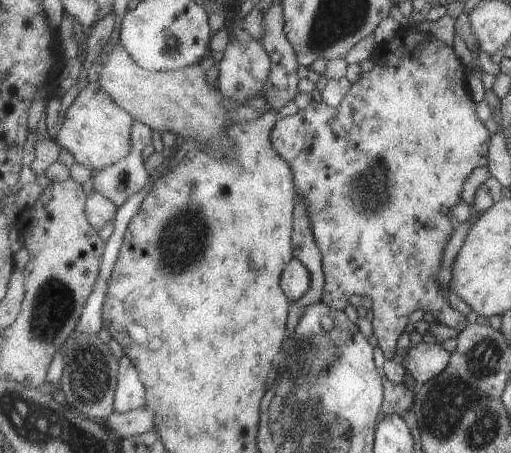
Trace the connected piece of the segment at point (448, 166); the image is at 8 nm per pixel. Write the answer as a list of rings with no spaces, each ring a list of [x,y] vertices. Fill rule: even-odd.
[[[409,33],[405,34],[405,38],[396,36],[386,43],[376,45],[371,59],[374,62],[374,67],[370,71],[362,73],[358,81],[352,84],[349,94],[339,106],[329,106],[323,100],[313,101],[304,109],[299,110],[298,113],[280,118],[274,126],[271,138],[275,150],[293,168],[294,186],[310,210],[314,235],[323,253],[324,271],[326,272],[326,287],[324,288],[322,302],[331,308],[342,311],[349,304],[349,298],[353,294],[367,295],[372,301],[371,313],[368,316],[371,320],[372,334],[378,340],[378,346],[381,348],[385,360],[388,361],[396,358],[398,340],[405,332],[405,326],[409,324],[409,316],[415,310],[424,311],[422,319],[428,325],[438,322],[460,332],[465,330],[469,324],[466,314],[454,310],[443,294],[442,286],[438,282],[438,272],[442,269],[442,260],[447,243],[456,229],[456,222],[451,217],[451,208],[461,202],[463,184],[471,176],[471,172],[475,168],[487,168],[492,132],[485,126],[485,123],[477,118],[477,104],[470,93],[466,74],[467,67],[457,58],[455,48],[452,45],[443,44],[441,40],[437,40],[431,34]],[[383,158],[389,160],[389,166],[393,170],[393,178],[387,176],[387,172],[383,176]]]

